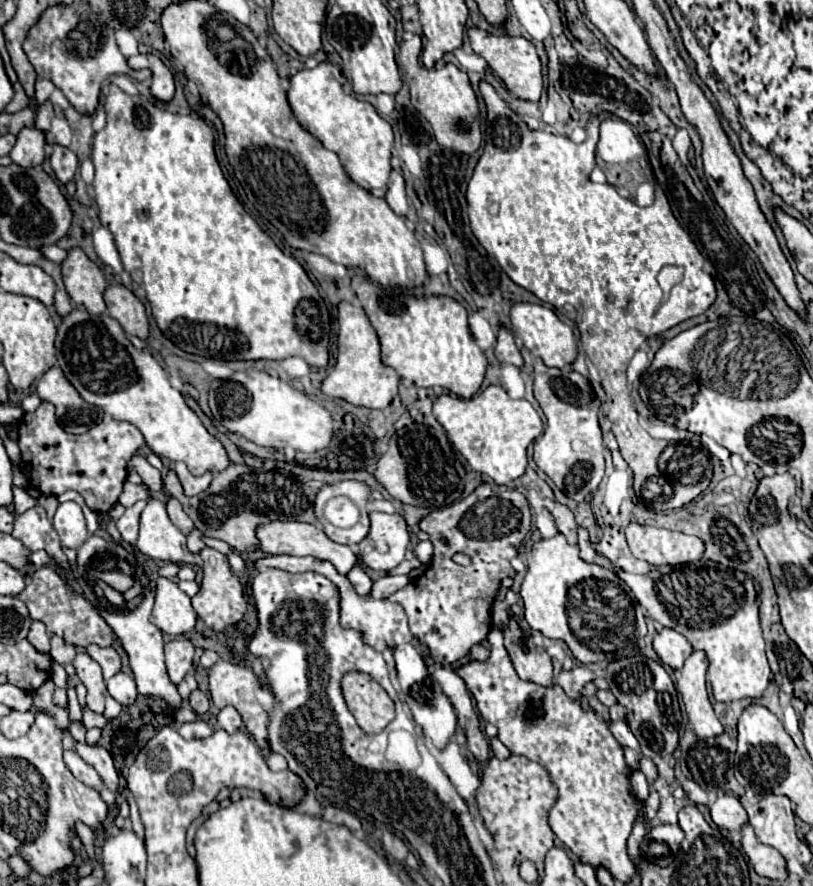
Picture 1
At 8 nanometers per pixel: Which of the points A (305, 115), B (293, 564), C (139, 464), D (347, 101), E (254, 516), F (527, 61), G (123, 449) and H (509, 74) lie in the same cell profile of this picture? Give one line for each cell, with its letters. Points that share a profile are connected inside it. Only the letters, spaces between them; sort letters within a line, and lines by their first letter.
A D
B
C
E
F H
G

